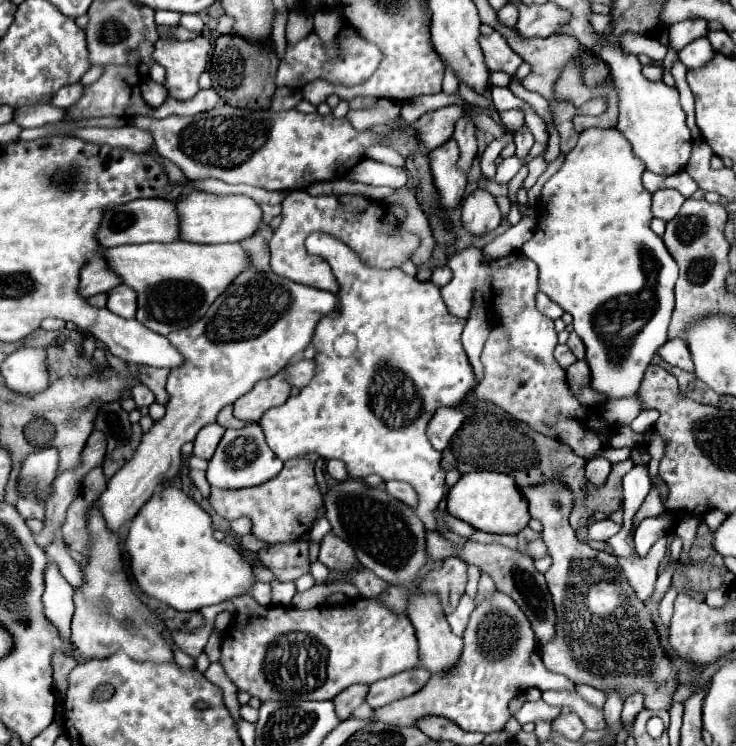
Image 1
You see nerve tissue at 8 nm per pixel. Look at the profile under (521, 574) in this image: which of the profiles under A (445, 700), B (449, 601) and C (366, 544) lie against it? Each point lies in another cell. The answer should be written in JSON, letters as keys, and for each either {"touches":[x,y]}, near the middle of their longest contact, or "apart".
{"A":{"touches":[522,613]},"B":{"touches":[457,557]},"C":{"touches":[425,544]}}

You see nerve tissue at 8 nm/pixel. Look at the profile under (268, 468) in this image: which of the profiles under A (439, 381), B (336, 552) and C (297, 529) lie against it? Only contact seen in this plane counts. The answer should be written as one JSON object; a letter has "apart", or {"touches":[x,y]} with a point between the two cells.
{"A":{"touches":[267,443]},"B":"apart","C":{"touches":[250,486]}}

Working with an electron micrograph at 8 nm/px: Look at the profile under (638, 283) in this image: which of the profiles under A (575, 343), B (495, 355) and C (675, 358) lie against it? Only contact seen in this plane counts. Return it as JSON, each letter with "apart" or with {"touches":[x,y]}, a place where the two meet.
{"A":{"touches":[582,341]},"B":{"touches":[536,265]},"C":{"touches":[661,345]}}

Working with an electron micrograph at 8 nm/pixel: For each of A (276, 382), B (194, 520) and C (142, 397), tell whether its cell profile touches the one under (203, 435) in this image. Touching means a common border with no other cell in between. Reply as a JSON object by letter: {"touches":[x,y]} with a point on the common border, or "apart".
{"A":"apart","B":"apart","C":"apart"}

